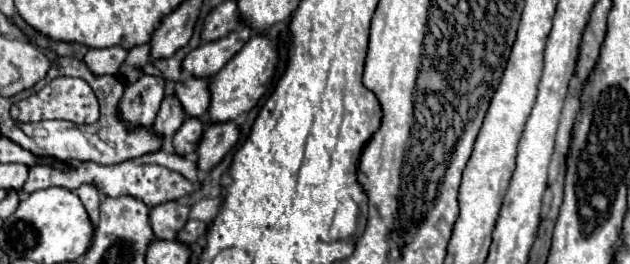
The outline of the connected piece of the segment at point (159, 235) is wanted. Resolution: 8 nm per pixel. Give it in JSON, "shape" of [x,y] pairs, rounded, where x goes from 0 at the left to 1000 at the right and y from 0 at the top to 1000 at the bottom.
{"shape":[[[267,761],[238,792],[238,852],[248,905],[279,905],[298,837],[302,784],[286,761]]]}

